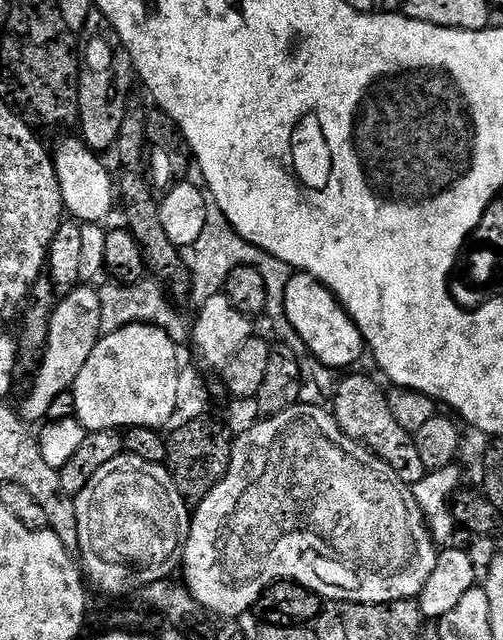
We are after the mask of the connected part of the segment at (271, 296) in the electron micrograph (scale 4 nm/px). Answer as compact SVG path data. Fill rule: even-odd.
M207 200L207 223L203 223L203 235L195 239L186 249L181 250L181 257L185 261L186 268L189 269L189 280L191 282L191 297L194 297L197 303L211 299L214 295L222 292L225 287L227 275L235 271L235 267L253 266L261 276L263 276L264 286L267 287L267 303L265 304L265 317L271 321L271 327L277 341L287 346L299 358L308 356L308 349L303 339L299 338L299 333L295 331L287 319L285 299L287 283L293 274L290 265L275 259L270 253L262 249L255 248L247 243L240 235L233 230L231 223L219 211L219 203L213 200Z

